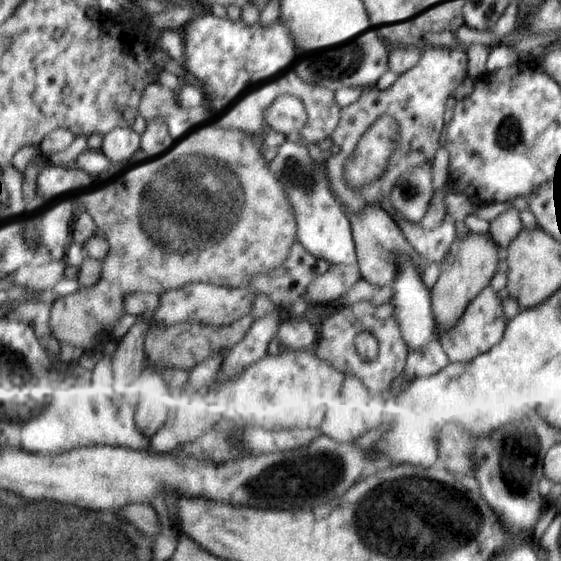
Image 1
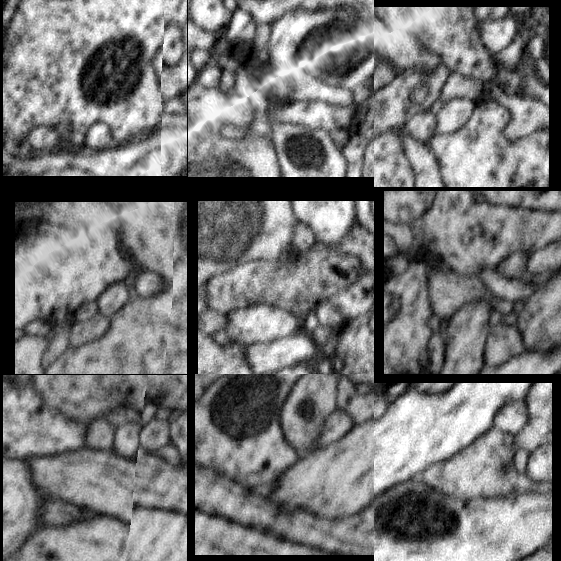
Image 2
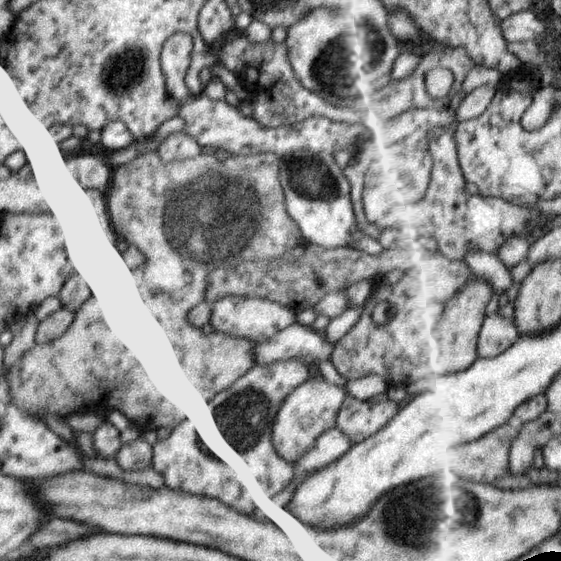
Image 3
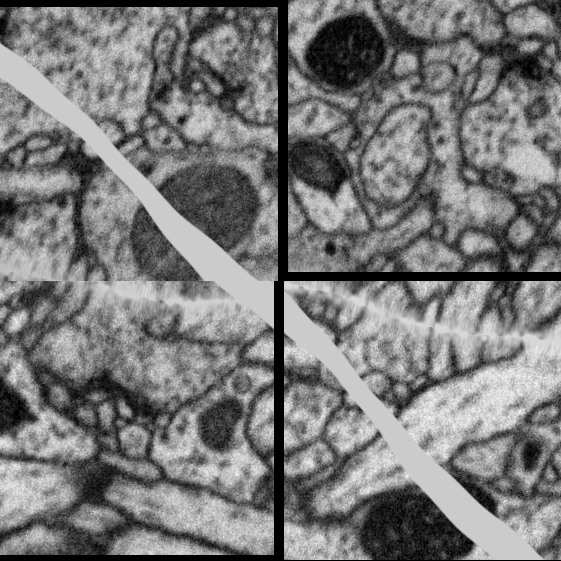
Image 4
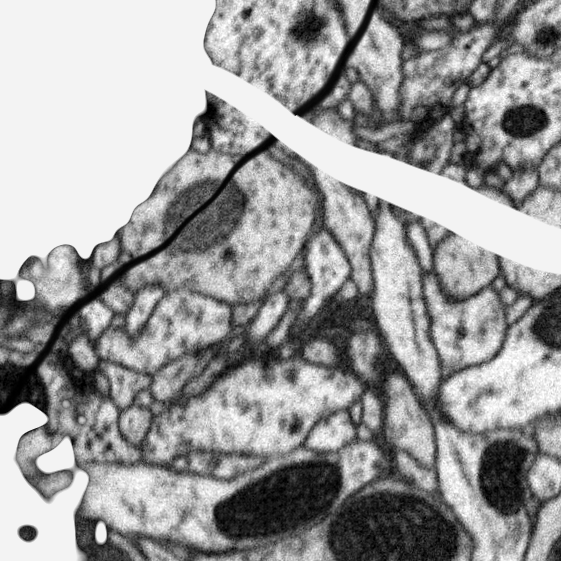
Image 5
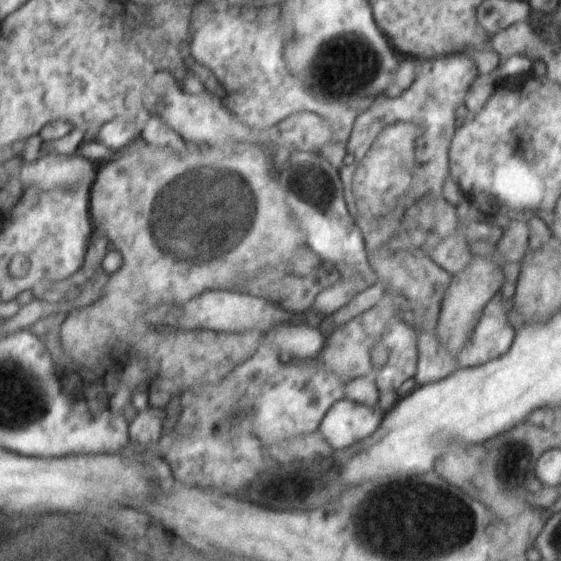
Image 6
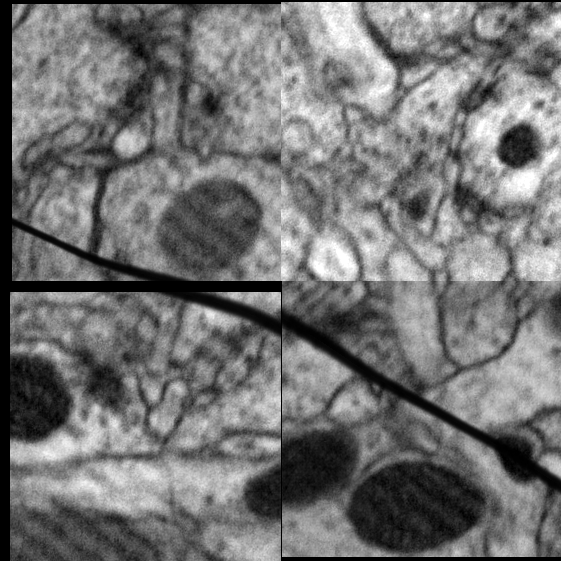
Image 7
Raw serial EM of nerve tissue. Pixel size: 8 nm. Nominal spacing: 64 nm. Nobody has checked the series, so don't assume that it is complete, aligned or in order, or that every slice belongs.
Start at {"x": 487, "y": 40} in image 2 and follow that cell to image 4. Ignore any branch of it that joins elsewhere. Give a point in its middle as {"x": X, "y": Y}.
{"x": 525, "y": 22}

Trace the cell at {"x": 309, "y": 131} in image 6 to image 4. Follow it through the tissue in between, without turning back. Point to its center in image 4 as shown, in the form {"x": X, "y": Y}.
{"x": 200, "y": 119}

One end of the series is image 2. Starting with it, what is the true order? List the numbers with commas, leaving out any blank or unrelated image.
2, 3, 4, 6, 1, 7, 5

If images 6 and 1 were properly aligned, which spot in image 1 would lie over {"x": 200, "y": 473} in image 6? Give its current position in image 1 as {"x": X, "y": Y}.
{"x": 205, "y": 468}

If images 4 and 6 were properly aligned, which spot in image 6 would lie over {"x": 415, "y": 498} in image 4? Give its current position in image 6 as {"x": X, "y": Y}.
{"x": 416, "y": 488}

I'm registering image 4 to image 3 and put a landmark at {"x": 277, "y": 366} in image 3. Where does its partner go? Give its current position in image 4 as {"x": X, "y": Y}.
{"x": 254, "y": 374}

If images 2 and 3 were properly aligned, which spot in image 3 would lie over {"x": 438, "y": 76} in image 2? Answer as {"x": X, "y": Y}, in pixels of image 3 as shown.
{"x": 455, "y": 68}

